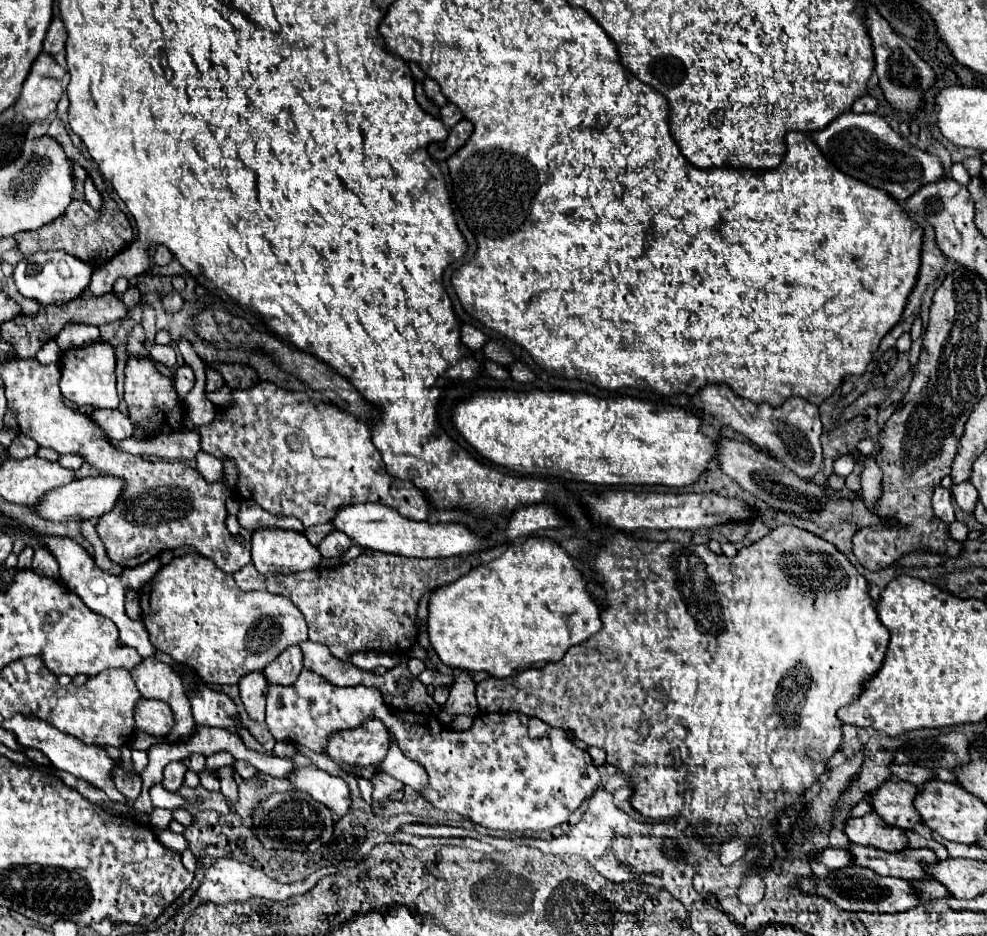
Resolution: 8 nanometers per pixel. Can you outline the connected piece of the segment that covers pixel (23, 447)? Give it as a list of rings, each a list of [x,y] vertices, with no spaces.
[[[20,433],[20,435],[12,441],[12,445],[10,445],[10,449],[8,449],[8,457],[14,457],[14,459],[32,457],[32,455],[36,455],[38,447],[40,447],[40,445],[38,445],[34,439],[30,439],[30,437],[26,437],[26,435]]]

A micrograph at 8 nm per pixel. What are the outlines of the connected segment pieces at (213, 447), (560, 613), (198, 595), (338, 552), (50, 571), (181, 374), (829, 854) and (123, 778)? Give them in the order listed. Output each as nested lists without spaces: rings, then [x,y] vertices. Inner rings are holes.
[[[260,381],[248,389],[232,389],[230,405],[218,407],[212,423],[194,425],[190,417],[184,415],[182,425],[200,433],[200,449],[204,453],[220,461],[232,459],[236,463],[238,483],[234,497],[254,501],[274,515],[294,515],[304,523],[304,527],[332,521],[336,507],[344,503],[384,503],[412,521],[426,521],[432,509],[424,493],[418,491],[412,481],[402,481],[386,473],[384,461],[372,443],[370,425],[366,421],[356,421],[354,415],[336,405],[322,401],[312,403],[310,395],[306,393],[286,391],[274,383]]]
[[[526,539],[522,545],[514,547],[510,545],[508,551],[494,559],[492,563],[488,565],[478,565],[474,569],[470,569],[464,577],[460,577],[458,581],[454,583],[448,583],[448,585],[442,585],[442,587],[436,587],[432,593],[430,593],[430,599],[428,599],[428,639],[430,639],[430,647],[436,651],[436,655],[440,657],[440,661],[452,669],[462,669],[462,671],[468,671],[468,673],[476,673],[476,671],[486,671],[490,673],[492,677],[496,679],[506,679],[506,677],[514,677],[518,675],[520,671],[526,671],[526,669],[536,669],[536,667],[544,667],[546,663],[554,663],[554,661],[560,661],[564,657],[564,653],[576,645],[576,643],[582,643],[584,639],[592,637],[596,631],[600,631],[602,627],[602,621],[600,621],[600,607],[590,599],[586,587],[584,587],[584,581],[582,581],[582,575],[580,571],[574,569],[574,563],[572,559],[568,557],[566,551],[562,551],[558,547],[558,543],[554,541],[548,541],[548,539]]]
[[[190,553],[182,557],[174,557],[172,563],[164,565],[150,583],[140,589],[140,609],[142,623],[152,639],[152,645],[168,653],[172,659],[194,667],[204,683],[216,685],[234,685],[244,675],[252,671],[264,671],[268,663],[272,663],[284,649],[298,645],[308,639],[308,627],[296,605],[282,595],[274,595],[268,591],[240,591],[230,573],[218,569],[212,559]]]
[[[332,531],[328,533],[322,543],[318,545],[318,551],[322,553],[324,559],[334,559],[334,557],[342,557],[344,549],[352,547],[352,539],[348,539],[348,535],[344,535],[342,531]]]
[[[36,549],[34,553],[34,561],[32,561],[32,569],[38,575],[46,575],[46,577],[58,577],[58,563],[56,557],[46,549]]]
[[[182,365],[182,367],[178,367],[178,371],[172,377],[172,387],[180,397],[184,397],[186,393],[192,391],[194,381],[196,381],[196,377],[194,377],[192,367],[190,365]]]
[[[834,847],[824,849],[816,859],[824,863],[828,869],[840,869],[840,867],[852,865],[852,857],[844,849],[834,849]]]
[[[116,769],[116,775],[114,775],[114,781],[116,781],[116,787],[118,791],[128,799],[128,801],[136,801],[140,797],[140,791],[142,791],[142,779],[138,775],[132,775],[132,773],[126,773],[124,769]]]

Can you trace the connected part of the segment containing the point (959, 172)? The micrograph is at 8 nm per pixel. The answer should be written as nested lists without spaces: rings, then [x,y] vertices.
[[[954,163],[954,165],[952,165],[950,177],[952,177],[954,181],[958,181],[958,183],[964,183],[964,185],[968,185],[968,181],[970,181],[970,175],[962,163]]]

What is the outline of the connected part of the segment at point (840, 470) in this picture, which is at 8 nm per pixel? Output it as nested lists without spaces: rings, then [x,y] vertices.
[[[844,455],[834,461],[834,473],[842,475],[842,477],[848,477],[854,467],[856,467],[856,459],[852,455]]]

